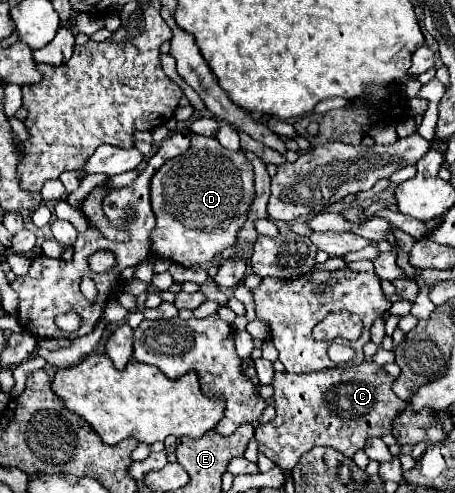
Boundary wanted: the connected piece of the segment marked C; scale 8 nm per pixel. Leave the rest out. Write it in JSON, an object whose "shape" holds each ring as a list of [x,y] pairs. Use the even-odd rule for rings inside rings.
{"shape":[[[363,361],[357,367],[321,369],[315,373],[305,373],[305,375],[291,375],[287,371],[275,373],[271,383],[271,387],[275,389],[275,419],[269,423],[259,423],[259,427],[255,427],[259,453],[269,457],[283,471],[291,471],[295,463],[299,461],[299,457],[317,445],[333,447],[351,459],[359,449],[363,449],[367,439],[383,437],[385,433],[391,433],[391,423],[395,415],[409,405],[407,401],[399,399],[391,391],[391,383],[393,383],[393,377],[381,365],[373,361]]]}

